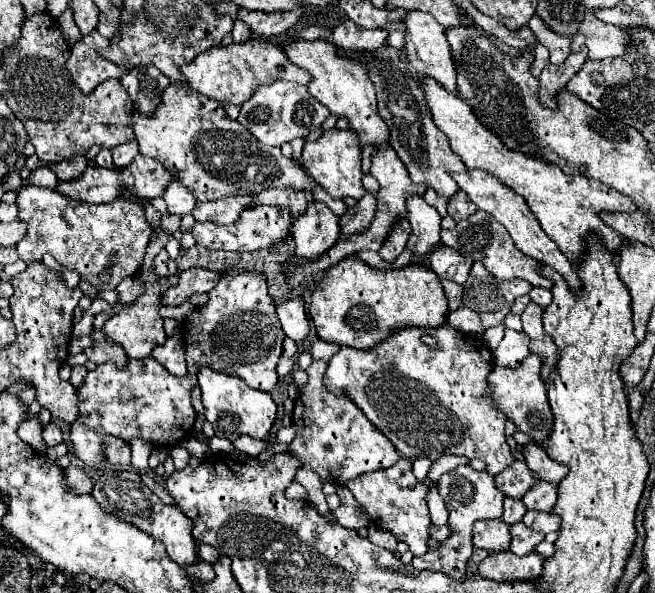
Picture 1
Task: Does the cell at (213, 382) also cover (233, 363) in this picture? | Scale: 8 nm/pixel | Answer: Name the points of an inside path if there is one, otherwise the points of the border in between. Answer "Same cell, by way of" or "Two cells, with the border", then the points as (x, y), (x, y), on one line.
Two cells, with the border (201, 367), (209, 366), (215, 371), (225, 373), (225, 375), (239, 377), (240, 380), (243, 380), (253, 389), (270, 392)

